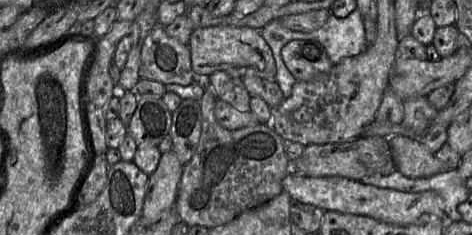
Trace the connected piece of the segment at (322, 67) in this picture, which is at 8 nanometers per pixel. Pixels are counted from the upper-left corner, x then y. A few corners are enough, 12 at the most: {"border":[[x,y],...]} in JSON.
{"border":[[292,40],[281,57],[296,80],[311,81],[334,65],[314,40]]}

